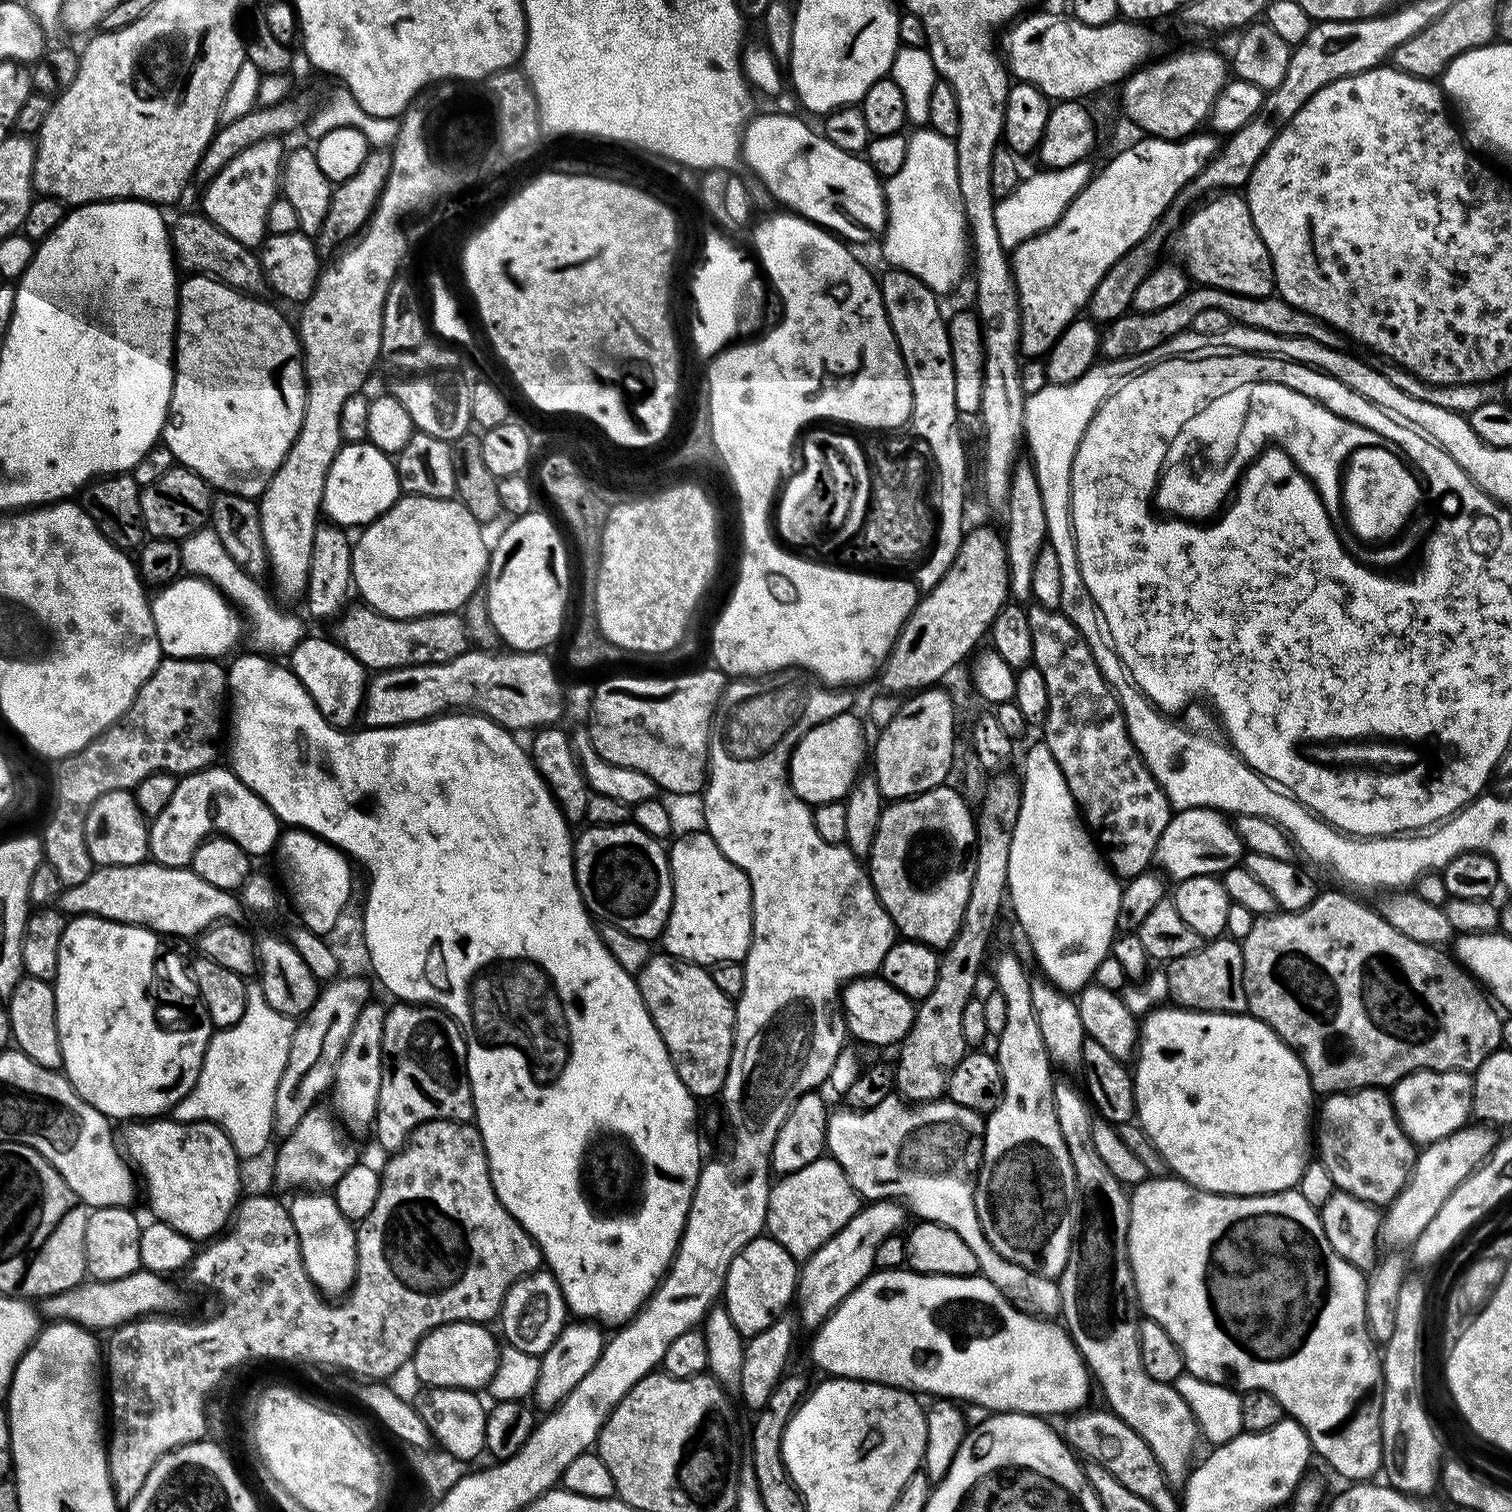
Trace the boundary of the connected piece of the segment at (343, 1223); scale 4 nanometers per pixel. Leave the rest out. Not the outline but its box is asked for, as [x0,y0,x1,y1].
[287,1190,356,1297]

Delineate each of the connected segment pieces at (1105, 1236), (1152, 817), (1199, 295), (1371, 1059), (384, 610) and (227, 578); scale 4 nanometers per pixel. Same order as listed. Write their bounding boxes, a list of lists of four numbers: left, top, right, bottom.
[[1052,1083,1198,1486],[1027,603,1174,881],[1100,286,1350,361],[1242,891,1502,1097],[351,495,490,620],[179,526,306,654]]

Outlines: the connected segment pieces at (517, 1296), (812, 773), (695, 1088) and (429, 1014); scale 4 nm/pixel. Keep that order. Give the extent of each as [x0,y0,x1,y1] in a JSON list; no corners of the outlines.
[[498,1270,567,1356],[788,711,866,806],[638,954,736,1098],[374,1002,474,1154]]

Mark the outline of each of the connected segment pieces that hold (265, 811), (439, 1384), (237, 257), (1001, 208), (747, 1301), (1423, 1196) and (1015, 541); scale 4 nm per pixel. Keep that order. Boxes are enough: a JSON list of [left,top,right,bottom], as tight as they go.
[[149,766,282,868],[410,1322,501,1390],[170,212,267,295],[996,163,1093,250],[722,1234,798,1338],[1380,1126,1498,1250],[1002,463,1048,602]]

